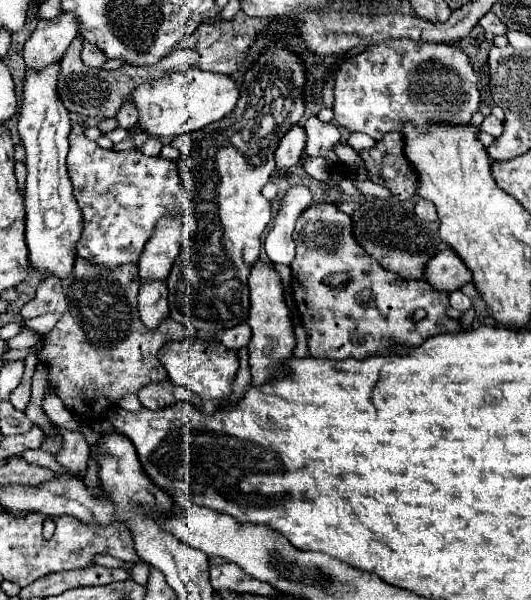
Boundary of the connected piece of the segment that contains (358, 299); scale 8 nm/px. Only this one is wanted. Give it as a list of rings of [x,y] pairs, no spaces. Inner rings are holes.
[[[321,203],[321,205],[311,205],[299,219],[293,231],[293,241],[297,243],[297,255],[291,261],[291,289],[293,289],[293,299],[295,305],[301,313],[301,325],[305,327],[309,335],[309,353],[313,357],[321,359],[367,359],[369,355],[387,355],[391,349],[399,345],[407,347],[419,347],[427,337],[439,335],[439,333],[455,333],[463,331],[461,323],[457,319],[445,317],[449,309],[449,299],[447,295],[439,293],[439,289],[431,289],[423,279],[413,279],[407,281],[403,277],[395,277],[395,273],[383,269],[375,261],[375,257],[367,257],[363,249],[359,249],[357,239],[353,237],[353,221],[351,215],[343,213],[337,205],[333,203]],[[333,273],[347,273],[349,279],[347,283],[339,287],[325,285],[323,279]],[[415,309],[425,309],[427,317],[421,321],[413,321],[413,311]]]

